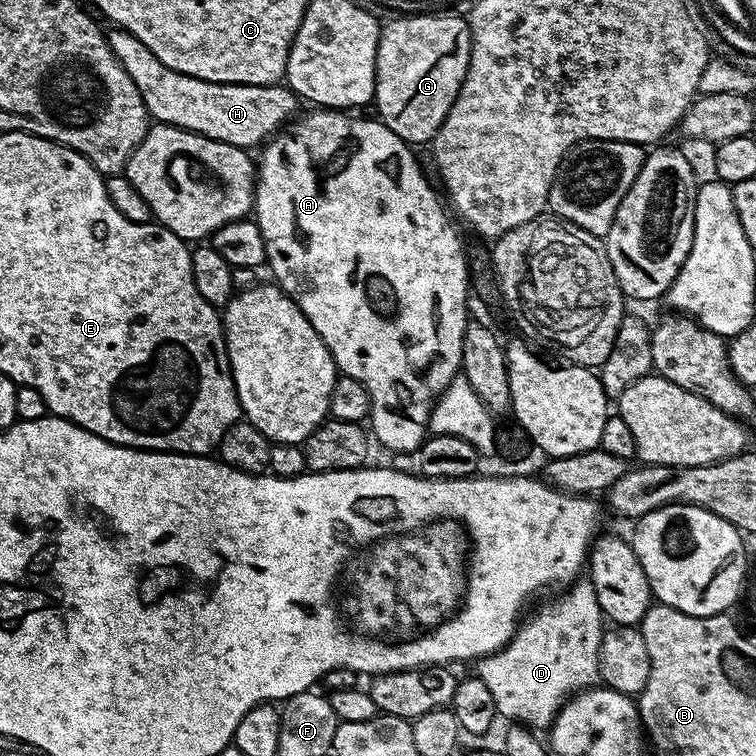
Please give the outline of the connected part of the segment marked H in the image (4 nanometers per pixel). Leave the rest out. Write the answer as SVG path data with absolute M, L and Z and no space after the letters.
M119 26L111 30L113 32L107 33L110 50L126 74L134 78L134 86L138 86L138 94L142 94L142 102L146 102L148 115L153 121L172 124L175 128L197 132L211 140L252 150L252 147L255 149L275 136L297 115L298 97L283 83L250 86L206 82L202 78L170 70L170 66L162 63L134 34Z

